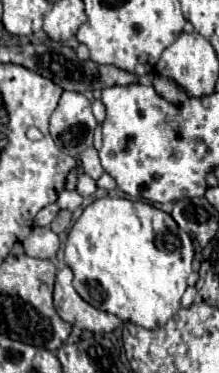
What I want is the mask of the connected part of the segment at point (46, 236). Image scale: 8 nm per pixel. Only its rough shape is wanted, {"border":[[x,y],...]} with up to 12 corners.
{"border":[[33,227],[23,241],[35,259],[53,259],[59,239],[49,227]]}

